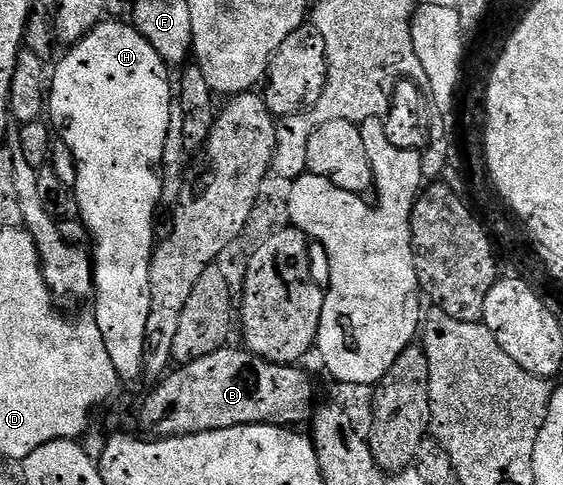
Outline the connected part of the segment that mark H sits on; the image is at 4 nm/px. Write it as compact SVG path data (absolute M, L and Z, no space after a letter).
M103 20L99 22L98 27L92 32L88 32L84 37L75 42L73 46L65 51L66 55L62 58L62 63L54 70L54 79L49 79L48 82L48 117L49 125L52 127L53 133L64 143L68 144L68 148L72 152L72 156L76 162L76 184L72 187L72 202L76 207L76 214L82 217L82 222L86 225L88 233L94 237L94 246L92 245L92 261L94 263L94 292L92 295L92 303L94 302L94 310L92 310L92 317L96 320L96 324L100 328L100 336L104 336L104 348L108 348L108 356L112 356L112 364L116 368L119 379L126 380L126 378L134 378L141 370L144 370L144 359L148 353L148 339L146 337L146 329L148 328L148 316L150 315L150 262L154 259L154 252L156 249L156 237L154 238L154 213L160 210L159 202L161 200L162 180L163 175L160 173L162 169L162 157L164 156L164 144L168 137L169 126L169 106L172 101L172 74L166 65L166 61L162 59L156 52L156 48L152 48L152 44L148 44L148 40L144 40L144 36L140 36L140 32L134 29L133 25L122 22L109 22Z

